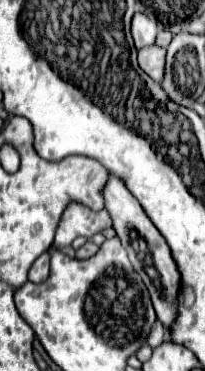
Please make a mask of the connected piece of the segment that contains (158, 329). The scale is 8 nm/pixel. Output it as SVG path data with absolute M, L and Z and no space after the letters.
M158 321L158 323L154 325L154 329L152 329L150 337L148 337L148 345L150 345L150 347L158 347L158 345L164 341L164 337L166 337L166 331L164 331L162 323Z

